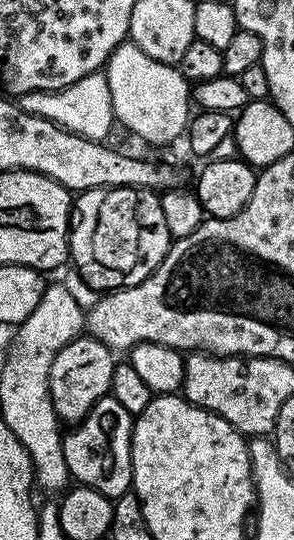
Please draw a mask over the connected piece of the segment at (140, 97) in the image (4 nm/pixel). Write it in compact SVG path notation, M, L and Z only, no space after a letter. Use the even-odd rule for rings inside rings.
M123 43L106 62L104 72L119 126L131 129L150 145L166 145L185 134L192 116L192 85L181 68L160 63L144 55L140 47Z

